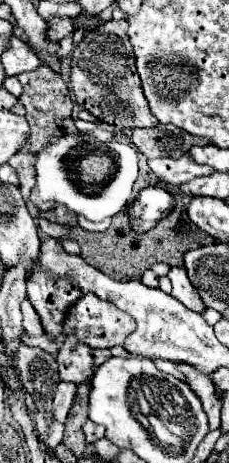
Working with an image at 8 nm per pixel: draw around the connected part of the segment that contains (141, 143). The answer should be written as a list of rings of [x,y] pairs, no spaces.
[[[157,125],[151,129],[133,129],[131,131],[131,143],[147,157],[181,157],[185,155],[193,145],[205,145],[209,143],[203,137],[195,137],[185,133],[183,129],[177,129],[175,125]]]

